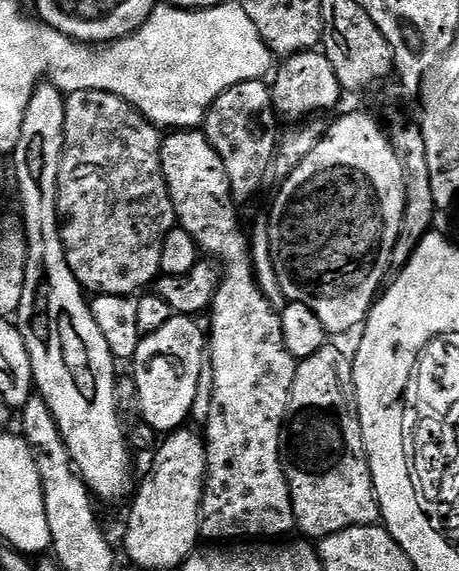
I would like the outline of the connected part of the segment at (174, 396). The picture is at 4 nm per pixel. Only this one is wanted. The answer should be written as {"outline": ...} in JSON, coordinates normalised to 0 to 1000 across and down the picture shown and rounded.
{"outline":[[[377,552],[359,573],[318,585],[294,616],[290,641],[303,716],[312,722],[314,741],[340,751],[346,762],[381,757],[416,729],[420,699],[429,694],[429,664],[447,627],[447,587],[434,580],[429,564],[414,555]]]}

